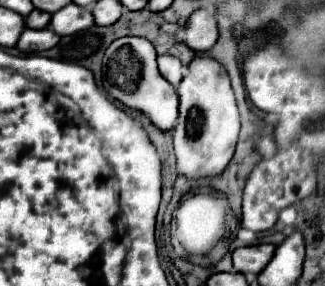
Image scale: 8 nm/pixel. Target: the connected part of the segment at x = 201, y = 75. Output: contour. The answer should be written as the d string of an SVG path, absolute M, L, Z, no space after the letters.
M194 58L178 86L180 114L174 128L174 152L178 172L188 180L212 178L226 168L234 156L240 132L238 106L226 70L214 58Z

